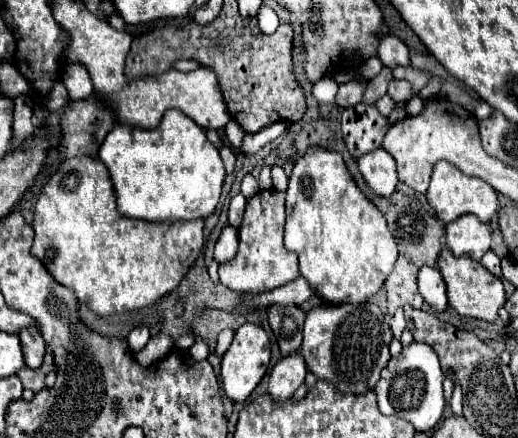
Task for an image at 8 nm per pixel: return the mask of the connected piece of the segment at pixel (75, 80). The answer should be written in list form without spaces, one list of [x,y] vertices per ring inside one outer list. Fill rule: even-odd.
[[[66,65],[62,69],[62,81],[70,93],[70,99],[86,99],[94,91],[90,75],[82,65]]]

